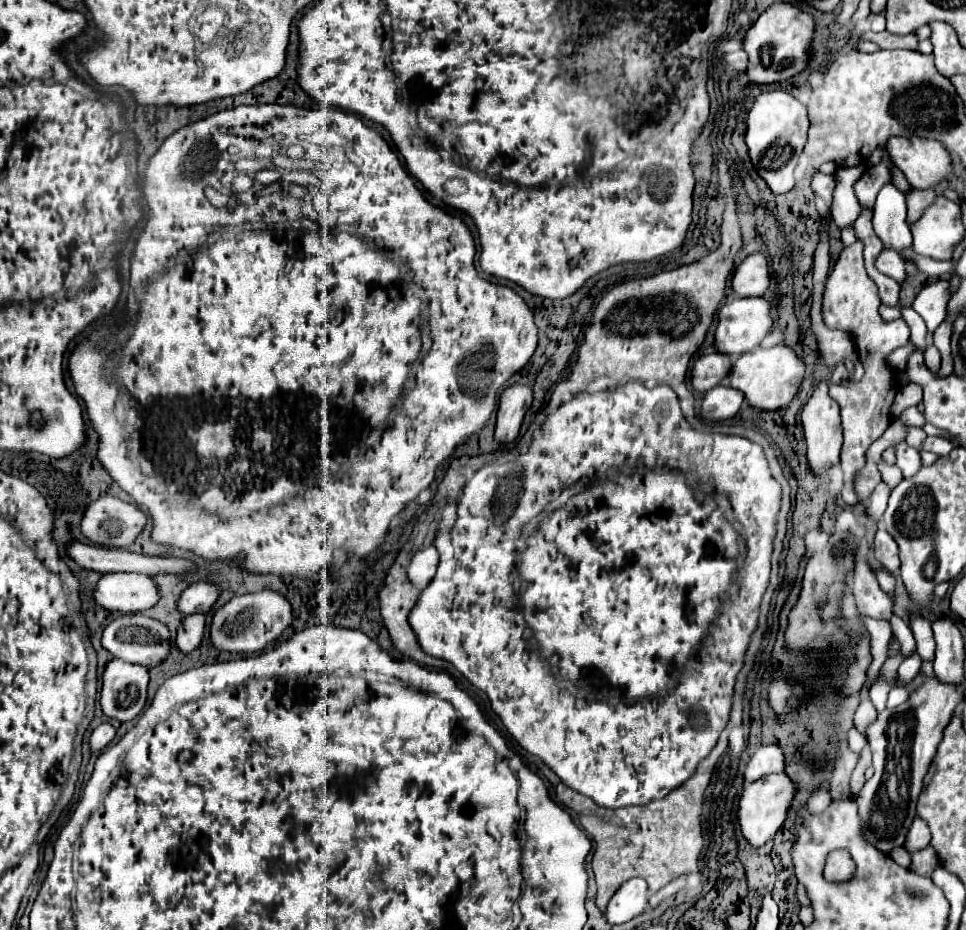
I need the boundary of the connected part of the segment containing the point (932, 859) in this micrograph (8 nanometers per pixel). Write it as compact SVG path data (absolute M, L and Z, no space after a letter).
M932 846L912 854L912 864L910 864L910 870L914 870L916 874L920 876L930 876L932 870L938 866L938 858L936 858L936 852Z

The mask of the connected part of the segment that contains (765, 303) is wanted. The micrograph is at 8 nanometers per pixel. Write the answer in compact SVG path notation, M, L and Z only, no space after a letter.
M732 298L718 310L718 328L716 328L716 350L726 356L740 356L760 346L766 334L772 330L772 302L762 298Z

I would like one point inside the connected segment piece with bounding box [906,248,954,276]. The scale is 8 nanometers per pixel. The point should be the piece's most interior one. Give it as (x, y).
(927, 265)

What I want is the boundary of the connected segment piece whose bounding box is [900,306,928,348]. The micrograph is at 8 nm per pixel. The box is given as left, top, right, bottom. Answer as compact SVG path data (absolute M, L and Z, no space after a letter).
M900 306L900 312L902 312L902 318L906 320L906 324L910 326L910 330L912 330L912 342L916 344L916 346L920 346L920 348L924 348L926 346L926 336L928 336L928 330L926 330L926 324L924 324L924 320L914 312L914 308L910 308L910 306Z

